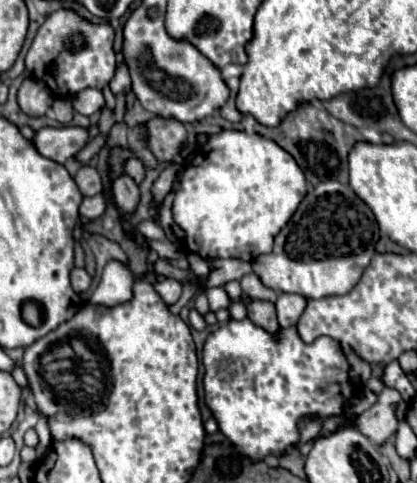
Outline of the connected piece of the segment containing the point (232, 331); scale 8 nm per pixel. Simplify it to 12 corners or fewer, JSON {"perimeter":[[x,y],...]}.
{"perimeter":[[248,317],[206,339],[206,405],[254,461],[354,395],[330,337]]}

